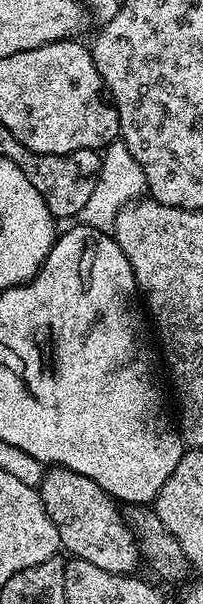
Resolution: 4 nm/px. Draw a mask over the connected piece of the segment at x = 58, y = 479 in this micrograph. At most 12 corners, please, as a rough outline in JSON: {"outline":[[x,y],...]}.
{"outline":[[63,466],[40,487],[67,555],[133,575],[138,541],[96,480]]}

